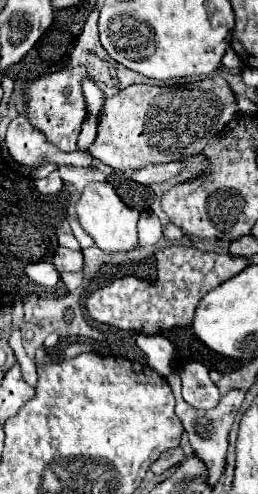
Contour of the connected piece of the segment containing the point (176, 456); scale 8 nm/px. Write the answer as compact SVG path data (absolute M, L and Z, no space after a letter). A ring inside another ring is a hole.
M171 448L167 452L163 452L153 464L151 464L151 472L153 474L163 474L165 470L177 466L183 460L183 450L181 448Z

